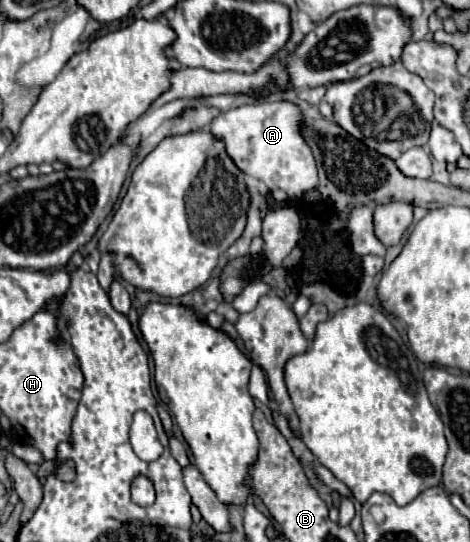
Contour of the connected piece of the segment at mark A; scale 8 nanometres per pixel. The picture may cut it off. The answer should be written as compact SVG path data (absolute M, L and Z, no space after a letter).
M259 101L221 113L211 121L211 133L225 141L229 157L243 173L263 181L269 191L283 189L289 199L299 199L319 183L313 151L301 135L301 119L303 111L297 103Z

